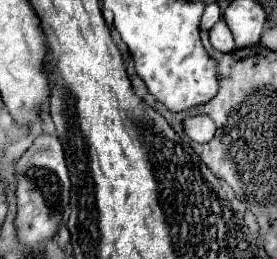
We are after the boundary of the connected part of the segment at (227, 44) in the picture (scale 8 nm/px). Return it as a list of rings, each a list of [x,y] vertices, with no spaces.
[[[221,16],[219,22],[211,28],[209,36],[211,36],[211,44],[213,44],[215,50],[219,50],[219,52],[233,52],[233,50],[235,50],[233,34],[231,34],[227,22],[223,20],[223,16]]]

